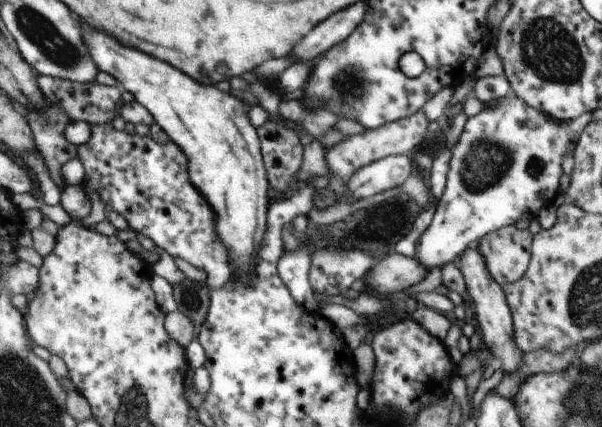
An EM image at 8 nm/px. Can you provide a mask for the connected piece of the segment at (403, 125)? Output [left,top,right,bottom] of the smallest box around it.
[324,111,428,181]

